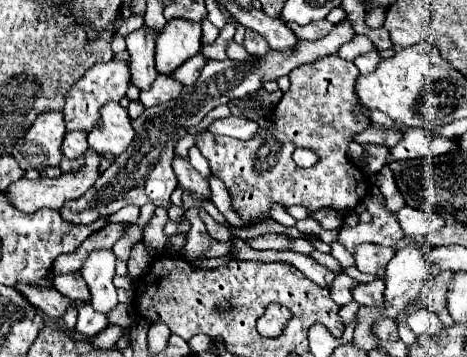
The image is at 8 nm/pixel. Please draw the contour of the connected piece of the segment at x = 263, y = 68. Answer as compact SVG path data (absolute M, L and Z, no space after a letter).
M343 20L331 30L325 38L317 42L301 40L293 50L277 52L269 50L263 58L251 58L247 62L237 62L237 60L207 60L205 68L201 70L199 80L193 86L183 86L183 94L171 102L159 104L155 108L147 108L137 120L133 120L133 130L135 138L131 146L115 158L115 162L101 174L101 178L93 184L91 190L87 190L81 198L69 200L61 208L61 216L69 222L75 224L89 224L97 220L99 216L111 216L123 206L135 204L155 204L167 208L170 220L177 221L183 217L186 209L173 205L171 202L171 192L177 186L177 178L171 168L173 152L179 142L179 138L187 136L187 128L197 126L211 110L217 106L229 104L235 98L245 98L251 96L255 90L259 90L267 80L277 80L279 76L289 74L293 68L305 62L315 62L317 58L335 54L341 44L349 42L355 36L353 26L349 20Z

